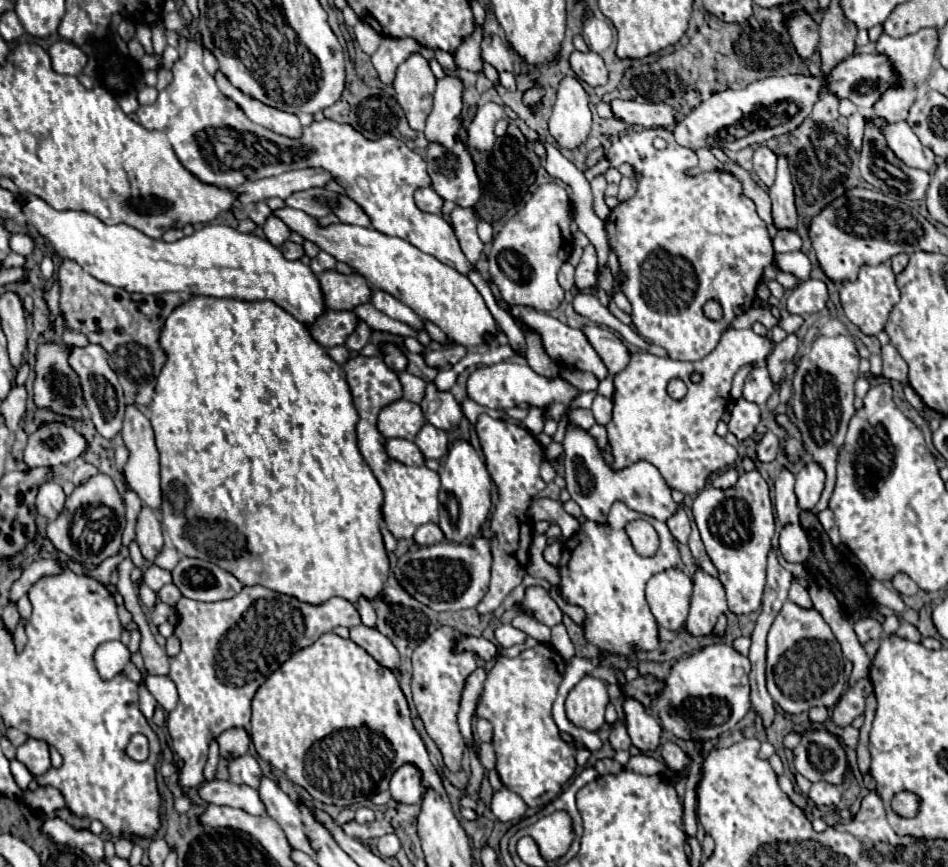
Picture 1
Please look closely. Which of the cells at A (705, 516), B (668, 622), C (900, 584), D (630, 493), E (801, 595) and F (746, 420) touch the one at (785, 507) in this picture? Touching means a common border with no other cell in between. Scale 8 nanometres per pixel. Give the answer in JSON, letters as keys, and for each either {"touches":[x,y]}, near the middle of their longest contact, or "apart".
{"A":{"touches":[773,507]},"B":"apart","C":"apart","D":"apart","E":"apart","F":"apart"}

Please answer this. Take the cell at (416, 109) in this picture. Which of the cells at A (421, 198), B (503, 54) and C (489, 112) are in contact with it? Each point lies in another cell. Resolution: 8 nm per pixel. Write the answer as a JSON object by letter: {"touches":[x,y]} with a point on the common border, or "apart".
{"A":"apart","B":"apart","C":"apart"}

